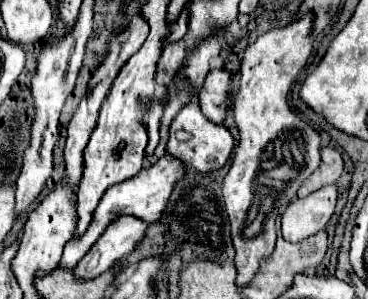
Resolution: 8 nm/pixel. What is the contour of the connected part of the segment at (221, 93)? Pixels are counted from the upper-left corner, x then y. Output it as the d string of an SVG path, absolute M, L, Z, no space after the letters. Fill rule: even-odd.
M210 70L206 74L204 86L200 90L200 108L202 114L214 122L222 124L228 112L228 90L230 90L230 72L228 70Z

